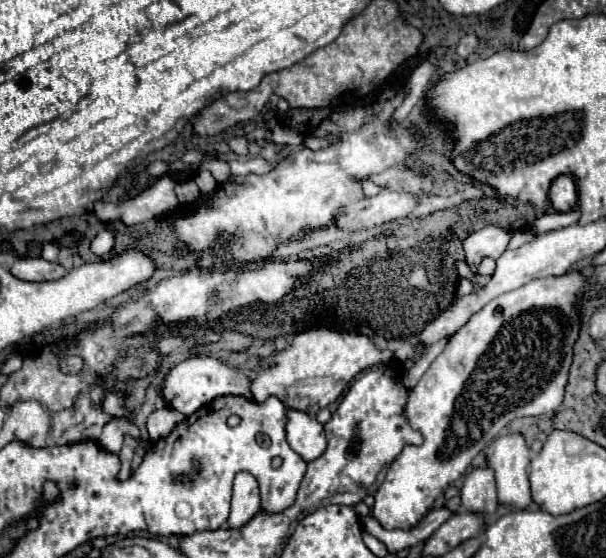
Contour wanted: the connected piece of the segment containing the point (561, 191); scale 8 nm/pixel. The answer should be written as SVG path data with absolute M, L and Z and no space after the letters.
M559 176L549 188L549 200L557 212L567 212L577 204L577 188L571 176Z

